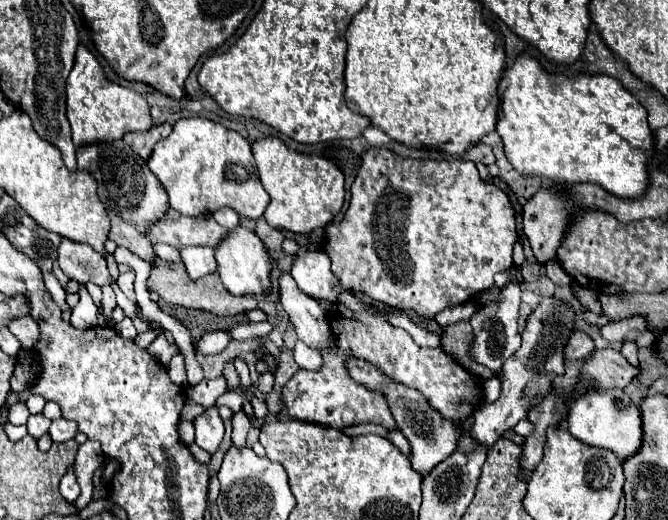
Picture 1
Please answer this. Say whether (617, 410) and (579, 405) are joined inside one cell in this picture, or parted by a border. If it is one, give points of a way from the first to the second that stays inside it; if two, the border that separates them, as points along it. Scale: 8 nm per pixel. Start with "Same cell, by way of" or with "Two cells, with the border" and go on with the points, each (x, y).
Same cell, by way of (582, 409)

